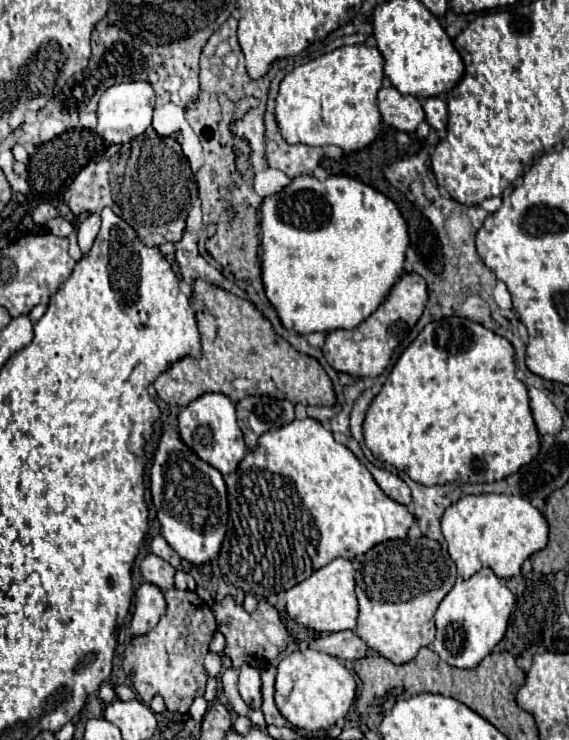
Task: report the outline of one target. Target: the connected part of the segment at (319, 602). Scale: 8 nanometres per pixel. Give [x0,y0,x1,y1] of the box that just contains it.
[286,558,358,632]

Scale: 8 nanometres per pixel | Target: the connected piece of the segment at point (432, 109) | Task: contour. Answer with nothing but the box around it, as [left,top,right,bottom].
[422,96,448,130]

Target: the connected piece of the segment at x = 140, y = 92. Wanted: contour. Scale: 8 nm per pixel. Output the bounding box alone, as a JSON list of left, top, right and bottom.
[96,82,154,142]

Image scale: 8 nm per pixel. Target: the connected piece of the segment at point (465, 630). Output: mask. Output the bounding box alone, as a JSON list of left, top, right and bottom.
[432,568,514,668]

